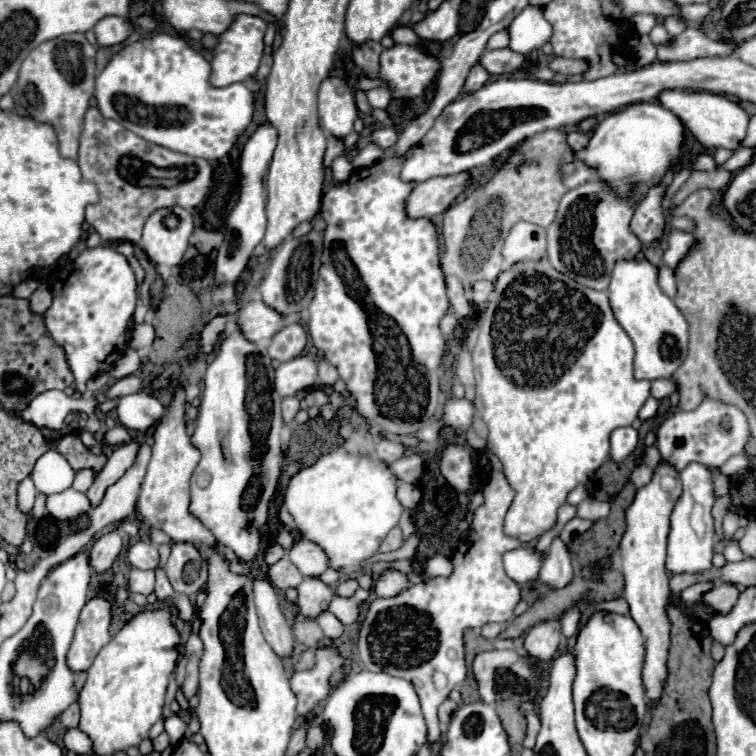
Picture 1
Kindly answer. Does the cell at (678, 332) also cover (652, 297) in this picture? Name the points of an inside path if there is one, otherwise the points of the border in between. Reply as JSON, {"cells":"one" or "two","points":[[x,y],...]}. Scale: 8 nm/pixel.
{"cells":"one","points":[[677,324]]}

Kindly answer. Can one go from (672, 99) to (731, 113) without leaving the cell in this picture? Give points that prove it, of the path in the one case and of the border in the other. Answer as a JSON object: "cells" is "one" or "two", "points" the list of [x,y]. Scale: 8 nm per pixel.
{"cells":"one","points":[[702,106]]}

